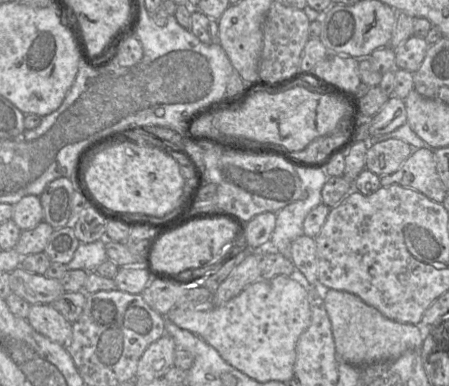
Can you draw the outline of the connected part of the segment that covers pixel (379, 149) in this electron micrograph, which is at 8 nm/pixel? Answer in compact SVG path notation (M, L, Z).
M398 139L377 143L366 152L365 168L377 176L391 175L399 170L413 150L411 145Z

